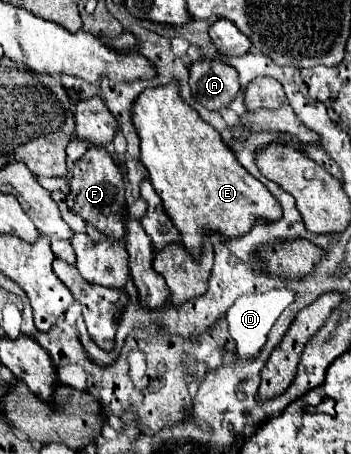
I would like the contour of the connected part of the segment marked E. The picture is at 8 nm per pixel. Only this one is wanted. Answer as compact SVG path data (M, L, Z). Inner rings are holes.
M171 81L165 87L151 87L145 89L131 107L131 121L137 129L137 135L141 139L141 163L145 165L149 173L149 181L153 183L155 191L159 193L163 207L167 215L171 217L173 225L181 233L181 241L189 245L189 251L197 253L201 245L201 229L209 233L223 233L223 235L243 235L251 229L253 221L259 217L265 219L279 219L281 217L281 205L269 189L255 179L233 155L233 151L227 147L227 143L221 139L221 133L201 119L201 115L181 97L179 83Z

